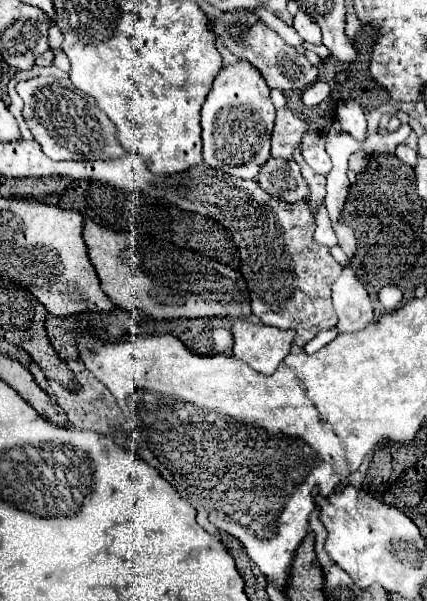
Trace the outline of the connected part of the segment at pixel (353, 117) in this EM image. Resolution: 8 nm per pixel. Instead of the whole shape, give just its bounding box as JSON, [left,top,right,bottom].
[335,100,367,140]

